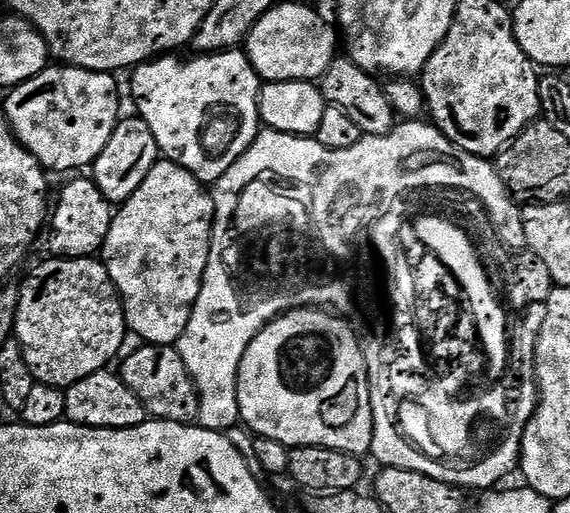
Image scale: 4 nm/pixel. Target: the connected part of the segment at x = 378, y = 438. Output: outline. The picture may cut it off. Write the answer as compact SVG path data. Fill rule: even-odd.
M377 417L372 418L372 447L370 450L371 456L376 456L381 466L390 469L405 469L406 471L418 471L422 475L430 475L430 479L438 479L447 485L455 485L465 491L471 489L480 489L479 491L488 491L493 487L499 486L500 481L507 473L516 473L520 464L521 455L521 439L525 431L525 425L515 425L507 427L505 437L500 446L496 450L488 451L482 463L477 463L473 468L464 471L457 469L444 469L443 466L435 465L433 462L418 456L412 452L412 448L396 436L386 422L381 421ZM500 481L500 482L499 482Z

